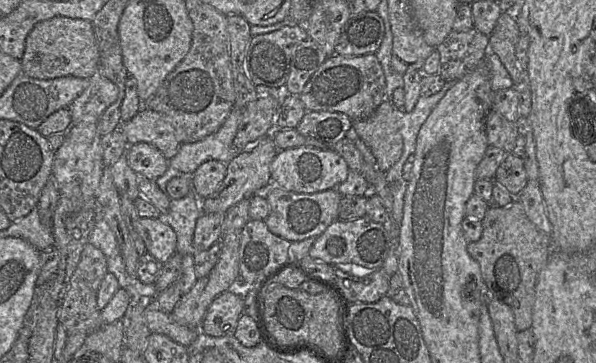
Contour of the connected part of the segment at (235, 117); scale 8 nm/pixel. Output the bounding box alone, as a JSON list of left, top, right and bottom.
[155,107,244,195]

